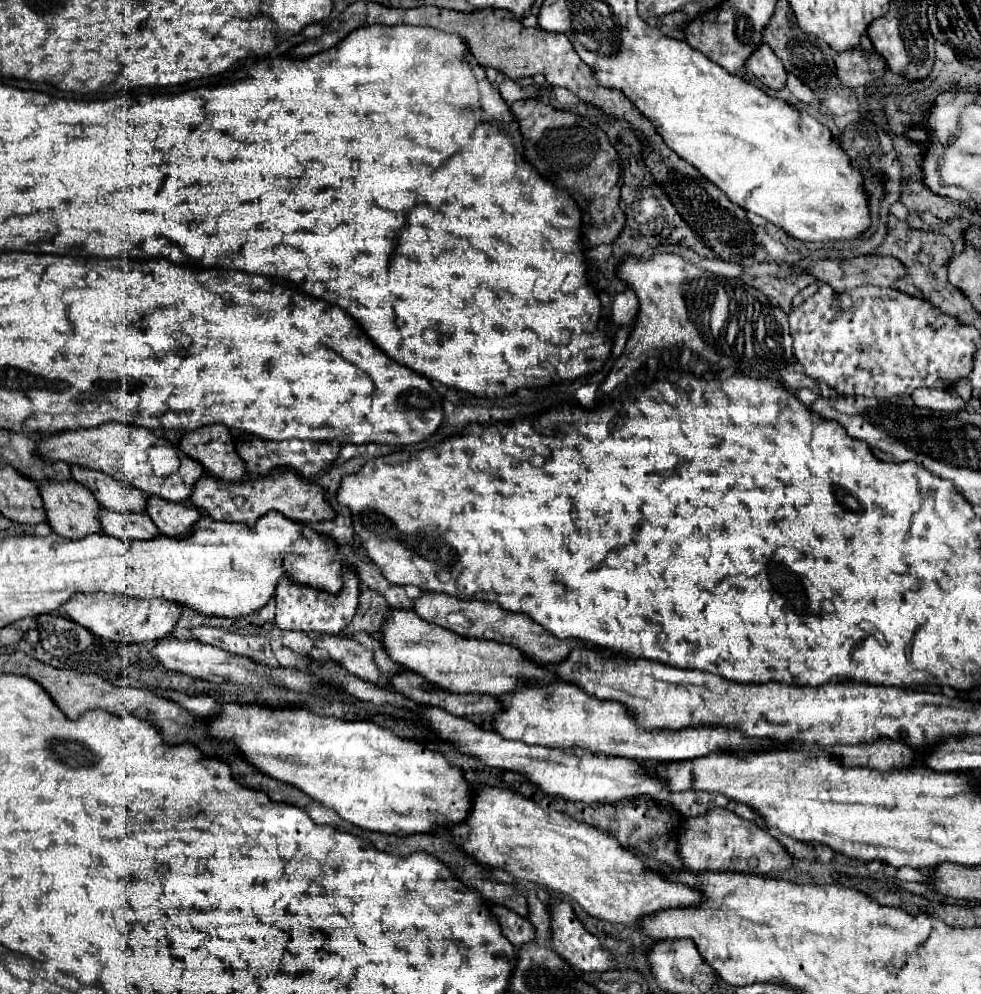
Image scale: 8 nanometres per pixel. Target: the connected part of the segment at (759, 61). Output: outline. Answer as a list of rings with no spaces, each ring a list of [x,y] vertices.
[[[766,43],[746,59],[746,69],[772,89],[782,89],[786,85],[786,69]]]

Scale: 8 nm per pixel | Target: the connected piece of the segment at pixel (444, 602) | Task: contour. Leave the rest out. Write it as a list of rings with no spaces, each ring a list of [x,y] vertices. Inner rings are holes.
[[[422,593],[416,599],[416,607],[414,611],[428,623],[446,627],[458,635],[466,635],[466,637],[480,637],[480,639],[492,639],[492,641],[500,641],[500,643],[508,643],[514,645],[518,649],[522,649],[522,653],[540,663],[540,665],[556,665],[560,661],[564,661],[572,649],[578,647],[588,647],[588,643],[580,641],[580,639],[558,639],[552,633],[548,633],[542,625],[538,625],[536,621],[532,621],[526,613],[510,613],[504,611],[498,603],[488,603],[488,601],[464,601],[464,599],[456,599],[450,597],[446,593]]]

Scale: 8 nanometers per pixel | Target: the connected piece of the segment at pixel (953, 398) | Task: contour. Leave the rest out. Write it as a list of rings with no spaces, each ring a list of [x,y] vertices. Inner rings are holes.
[[[916,389],[912,393],[916,407],[928,407],[938,411],[960,411],[964,409],[964,399],[954,389]]]

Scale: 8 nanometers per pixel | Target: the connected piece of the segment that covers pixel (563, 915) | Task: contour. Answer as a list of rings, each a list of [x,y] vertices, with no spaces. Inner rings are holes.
[[[556,901],[552,905],[552,941],[556,953],[576,971],[602,973],[614,969],[612,955],[584,929],[580,919],[574,915],[572,905],[566,901]]]

